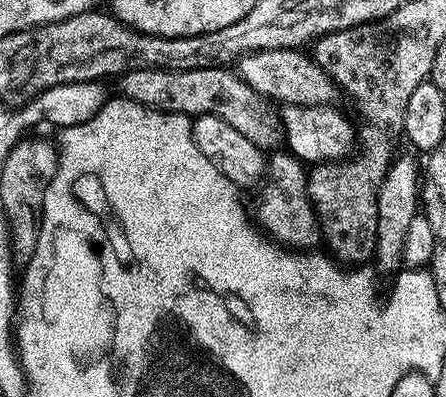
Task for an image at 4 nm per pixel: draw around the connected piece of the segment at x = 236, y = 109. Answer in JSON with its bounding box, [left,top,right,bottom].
[119,67,282,148]

